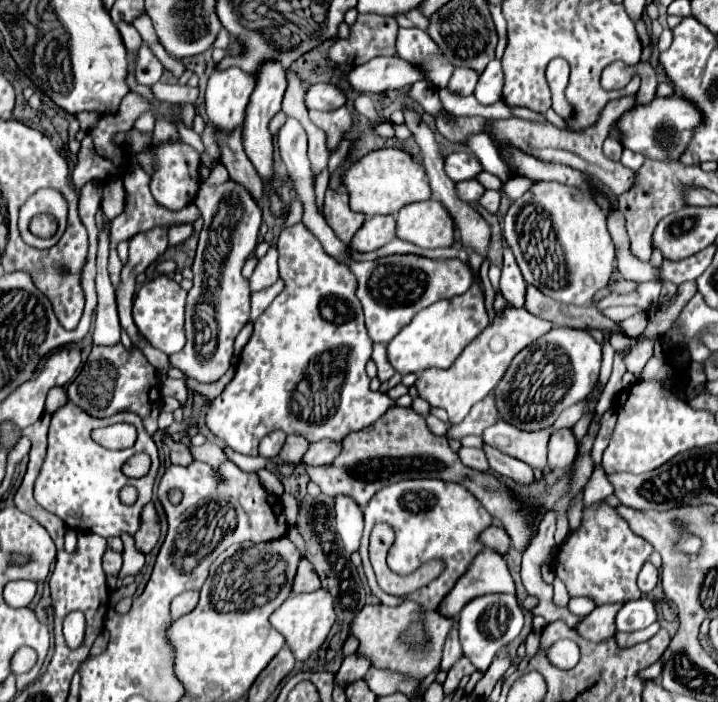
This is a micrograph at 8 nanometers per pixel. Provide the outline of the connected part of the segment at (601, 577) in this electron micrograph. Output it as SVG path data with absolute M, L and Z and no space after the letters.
M594 504L594 506L586 508L586 512L584 512L584 526L580 530L572 532L568 536L568 540L560 546L560 550L562 552L558 554L558 560L556 560L556 576L566 584L566 590L570 594L570 598L586 596L596 606L624 604L624 602L642 598L642 592L636 586L636 576L638 576L642 564L654 552L654 548L644 538L636 536L630 530L627 522L614 512L614 508L610 508L606 504Z

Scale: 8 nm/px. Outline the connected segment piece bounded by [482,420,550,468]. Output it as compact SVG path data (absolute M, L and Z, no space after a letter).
M498 420L498 424L490 426L482 438L486 444L500 448L502 452L530 464L532 468L546 468L548 436L548 430L526 432L504 420Z

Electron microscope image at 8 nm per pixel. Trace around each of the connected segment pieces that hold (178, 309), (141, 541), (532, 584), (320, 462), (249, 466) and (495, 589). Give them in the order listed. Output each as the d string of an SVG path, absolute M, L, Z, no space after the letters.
M159 275L151 281L142 284L134 298L134 324L148 338L148 342L162 350L164 354L174 354L182 350L186 338L184 338L184 302L186 302L186 290L180 288L174 280L167 275Z
M148 502L148 504L142 508L140 530L138 530L138 534L134 536L136 548L138 548L140 552L148 554L148 552L156 546L158 538L160 538L160 520L158 520L154 502Z
M548 512L538 528L536 538L532 540L522 558L522 584L530 596L538 598L538 604L532 608L532 614L544 616L548 622L562 618L560 616L562 610L556 608L552 602L552 586L544 584L540 574L542 562L552 560L556 552L554 530L556 530L556 512Z
M320 440L310 444L308 452L304 454L304 462L310 466L326 466L332 464L334 458L342 452L342 444L340 442L332 442L332 440Z
M225 447L224 452L228 456L228 459L230 461L232 461L245 472L257 472L258 470L262 469L267 463L267 461L263 462L262 459L260 459L260 462L258 462L260 456L246 456L232 450L230 447Z
M490 548L478 554L474 566L456 582L454 590L446 596L446 602L442 602L440 614L456 618L470 600L484 594L516 594L506 560Z

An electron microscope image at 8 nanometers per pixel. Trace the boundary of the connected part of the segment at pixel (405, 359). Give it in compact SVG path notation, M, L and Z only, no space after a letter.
M472 254L472 286L468 288L468 292L454 298L438 300L434 306L428 306L426 310L418 312L412 322L404 326L394 340L388 342L388 360L396 372L418 374L428 368L450 368L458 354L488 326L488 314L484 310L484 292L480 286L480 264L482 258L478 258L478 254Z

